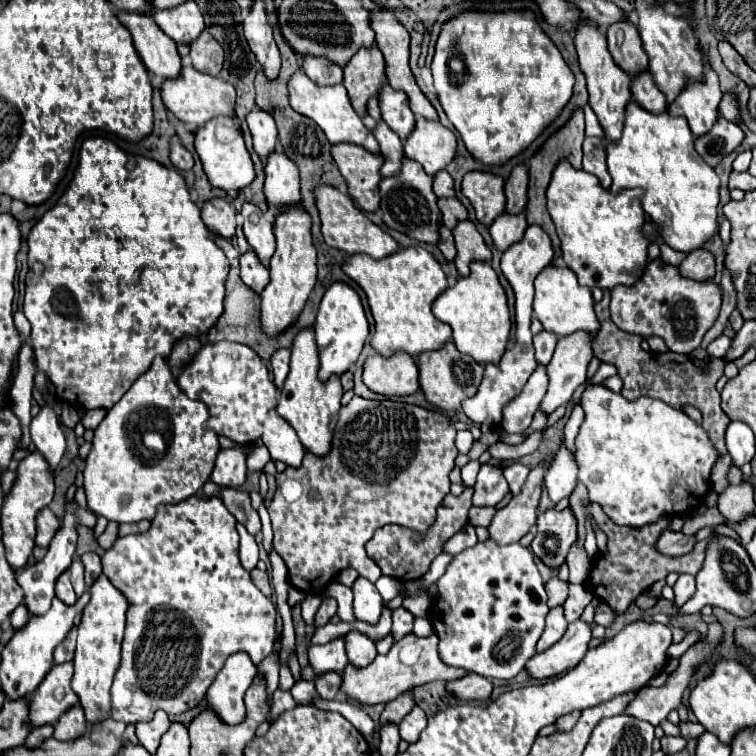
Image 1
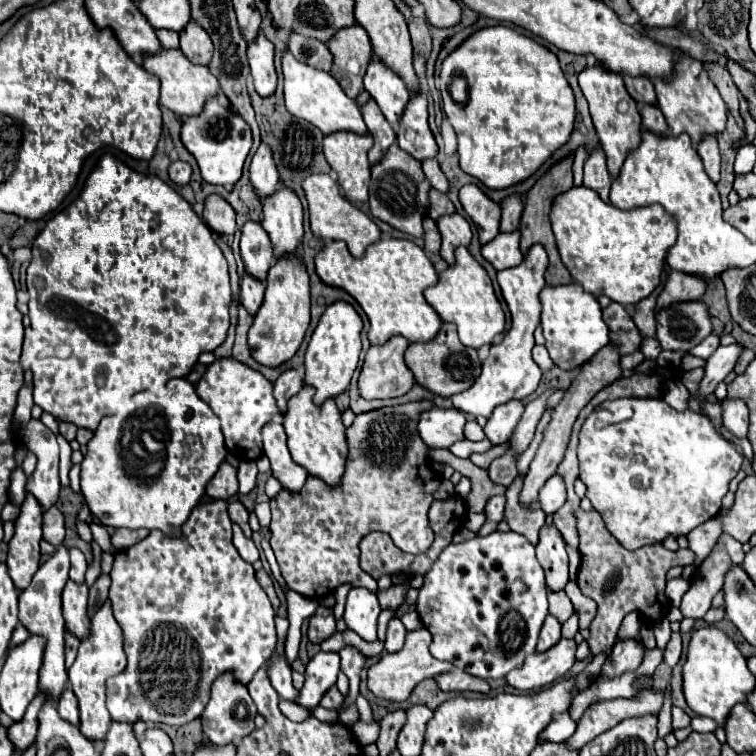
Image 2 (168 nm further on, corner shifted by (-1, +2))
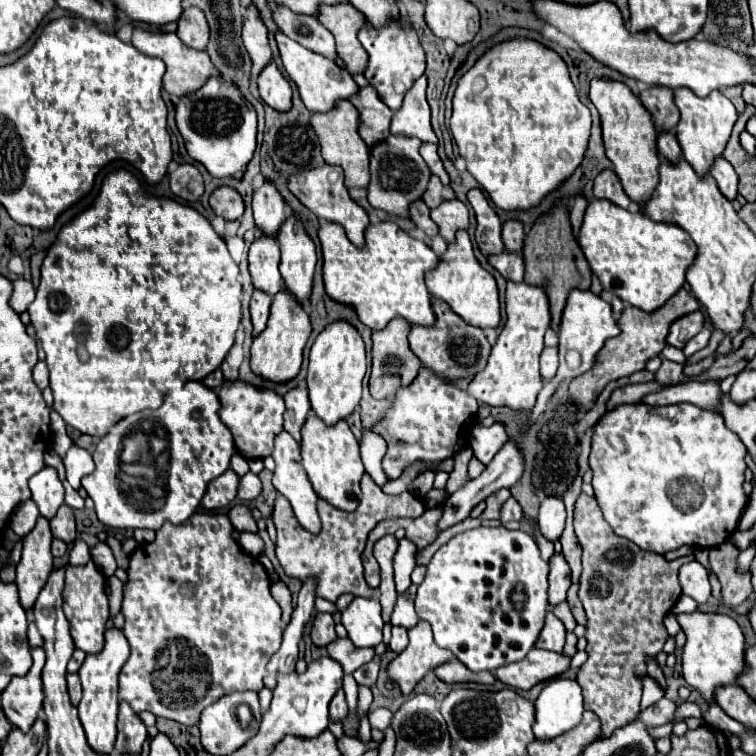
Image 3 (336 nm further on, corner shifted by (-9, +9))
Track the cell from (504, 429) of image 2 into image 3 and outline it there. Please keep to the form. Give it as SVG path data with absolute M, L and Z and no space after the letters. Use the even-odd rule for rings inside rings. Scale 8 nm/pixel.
M495 422L489 428L479 428L475 426L471 430L473 442L469 438L469 444L473 444L473 452L477 458L481 458L483 464L489 464L491 458L497 454L497 450L505 444L507 432L505 432L505 424L503 422Z

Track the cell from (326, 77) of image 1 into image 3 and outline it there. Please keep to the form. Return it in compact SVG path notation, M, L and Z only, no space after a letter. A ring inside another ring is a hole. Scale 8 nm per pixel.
M283 6L273 10L273 18L275 18L279 30L283 34L287 34L291 40L299 42L301 46L305 46L325 58L331 58L331 60L337 58L335 38L321 22L317 22L317 18L295 14Z

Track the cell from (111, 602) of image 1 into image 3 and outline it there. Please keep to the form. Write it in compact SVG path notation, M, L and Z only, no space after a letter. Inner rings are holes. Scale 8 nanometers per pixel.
M111 626L105 630L105 646L101 652L97 654L87 654L85 662L79 668L79 678L83 684L83 698L77 706L79 710L79 720L85 728L89 746L95 748L97 752L113 752L113 742L115 742L115 734L117 734L117 708L119 708L119 700L117 700L117 680L119 680L119 672L123 668L123 664L127 662L131 650L129 650L129 642L123 634L123 630L119 630L117 626Z

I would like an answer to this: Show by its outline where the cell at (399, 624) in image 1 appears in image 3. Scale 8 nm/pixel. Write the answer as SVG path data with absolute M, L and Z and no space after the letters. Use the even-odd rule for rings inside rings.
M393 626L393 634L391 634L391 640L389 640L389 648L393 652L401 652L405 650L409 638L407 638L407 630L403 626Z

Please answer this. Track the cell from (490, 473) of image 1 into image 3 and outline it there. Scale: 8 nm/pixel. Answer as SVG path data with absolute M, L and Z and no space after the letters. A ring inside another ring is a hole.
M509 498L509 500L501 506L501 518L499 518L499 522L501 522L501 524L507 524L507 522L511 522L511 520L521 520L521 516L523 516L523 512L521 512L519 502L517 502L515 498Z

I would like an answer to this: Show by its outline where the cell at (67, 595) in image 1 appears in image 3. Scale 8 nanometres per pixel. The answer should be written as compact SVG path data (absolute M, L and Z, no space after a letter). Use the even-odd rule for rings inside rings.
M93 562L85 566L69 566L67 568L67 580L65 580L65 616L71 624L71 634L75 640L75 646L81 648L87 654L101 652L101 646L105 642L103 632L109 620L109 606L107 606L107 596L105 596L105 576L97 570Z

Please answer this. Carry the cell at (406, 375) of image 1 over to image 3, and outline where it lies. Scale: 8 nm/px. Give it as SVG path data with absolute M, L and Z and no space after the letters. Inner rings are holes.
M395 318L393 322L389 322L389 326L385 326L385 330L373 332L373 370L369 378L369 392L377 400L381 398L393 400L397 390L403 386L409 386L409 382L413 382L415 376L419 374L421 362L409 350L409 344L407 344L409 330L411 330L409 322L405 322L403 318Z

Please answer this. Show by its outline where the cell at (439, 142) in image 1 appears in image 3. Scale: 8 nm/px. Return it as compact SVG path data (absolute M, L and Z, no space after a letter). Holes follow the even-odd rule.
M421 76L405 94L401 110L393 114L391 134L415 136L421 142L437 144L437 136L431 128L431 108L425 98L425 88L427 88L427 78Z

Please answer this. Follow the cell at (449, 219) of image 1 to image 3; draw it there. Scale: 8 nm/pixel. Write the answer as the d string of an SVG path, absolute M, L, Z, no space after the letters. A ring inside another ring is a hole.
M431 176L423 202L427 202L427 206L429 206L429 208L437 208L441 202L451 200L451 198L455 198L453 188L451 188L451 186L443 186L443 184L441 184L441 180L439 180L437 176Z

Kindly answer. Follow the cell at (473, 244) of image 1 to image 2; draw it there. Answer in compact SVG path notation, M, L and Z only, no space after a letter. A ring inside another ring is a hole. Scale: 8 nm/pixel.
M453 213L453 215L445 215L441 219L435 221L437 223L437 229L441 233L441 251L439 255L449 263L453 265L455 263L455 247L459 245L465 245L469 247L471 243L471 227L467 223L465 217L461 217L459 213Z

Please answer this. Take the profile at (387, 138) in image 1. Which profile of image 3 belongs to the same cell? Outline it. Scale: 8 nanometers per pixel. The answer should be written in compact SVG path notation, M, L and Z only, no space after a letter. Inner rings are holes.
M365 86L359 90L357 98L351 98L351 102L357 106L361 116L361 138L367 142L369 148L377 146L385 138L389 138L389 124L393 118L393 110L383 104L377 90L373 86Z

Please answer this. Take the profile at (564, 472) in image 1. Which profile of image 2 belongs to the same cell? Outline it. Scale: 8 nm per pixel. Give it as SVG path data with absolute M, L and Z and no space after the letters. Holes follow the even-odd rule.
M553 475L539 491L539 505L545 511L545 515L553 515L563 503L565 503L565 483L559 475Z

